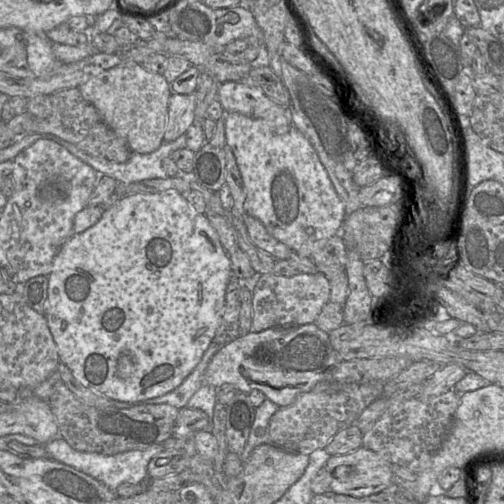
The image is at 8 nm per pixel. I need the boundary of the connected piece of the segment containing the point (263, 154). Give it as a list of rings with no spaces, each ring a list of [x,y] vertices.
[[[229,112],[225,119],[225,138],[245,184],[245,211],[257,218],[272,236],[294,252],[311,257],[330,237],[340,233],[346,218],[345,206],[313,145],[292,123]]]

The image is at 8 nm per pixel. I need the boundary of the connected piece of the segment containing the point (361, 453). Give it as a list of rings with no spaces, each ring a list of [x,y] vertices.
[[[361,446],[357,450],[343,455],[333,455],[326,463],[332,483],[331,490],[338,494],[357,498],[378,494],[392,488],[393,466],[378,453]]]

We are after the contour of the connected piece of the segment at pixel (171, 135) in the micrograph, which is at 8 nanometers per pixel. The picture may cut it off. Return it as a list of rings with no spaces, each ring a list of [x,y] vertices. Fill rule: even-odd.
[[[195,92],[187,95],[172,93],[168,103],[168,119],[163,142],[171,142],[185,134],[195,121]]]

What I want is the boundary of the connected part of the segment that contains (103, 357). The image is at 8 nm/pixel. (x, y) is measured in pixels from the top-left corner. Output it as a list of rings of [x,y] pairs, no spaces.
[[[164,191],[158,193],[140,193],[131,196],[123,196],[114,206],[104,211],[102,217],[94,226],[90,227],[89,229],[87,229],[82,233],[71,235],[70,238],[59,249],[59,251],[57,252],[54,258],[53,268],[48,276],[49,278],[48,297],[45,301],[43,314],[47,319],[50,331],[56,343],[59,354],[59,361],[65,364],[70,369],[73,376],[83,386],[91,390],[94,390],[96,392],[99,392],[111,399],[135,404],[151,398],[162,396],[177,388],[186,379],[186,377],[194,370],[194,368],[201,361],[205,351],[207,350],[211,342],[213,342],[213,337],[218,328],[221,315],[224,310],[226,286],[231,275],[232,274],[231,274],[228,254],[223,249],[218,239],[218,236],[214,228],[212,227],[208,217],[206,216],[206,214],[198,213],[185,199],[183,194],[177,191]]]

